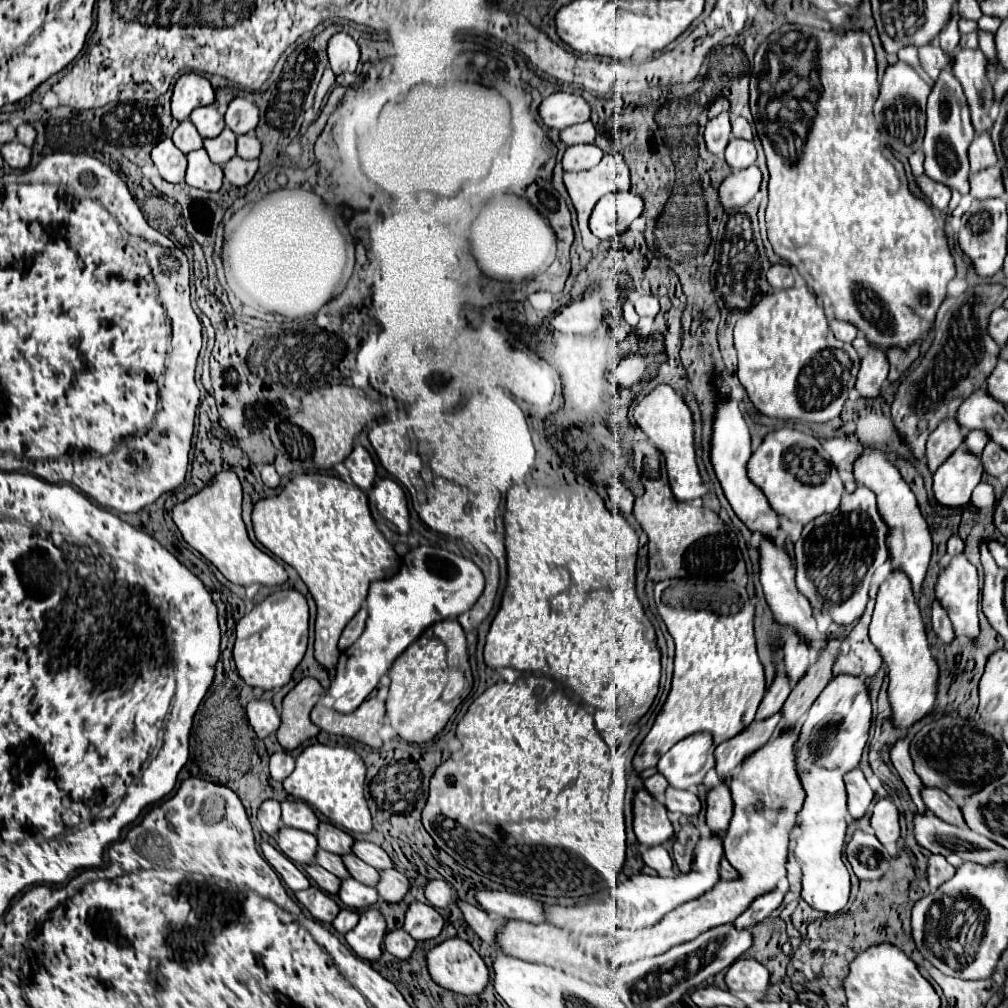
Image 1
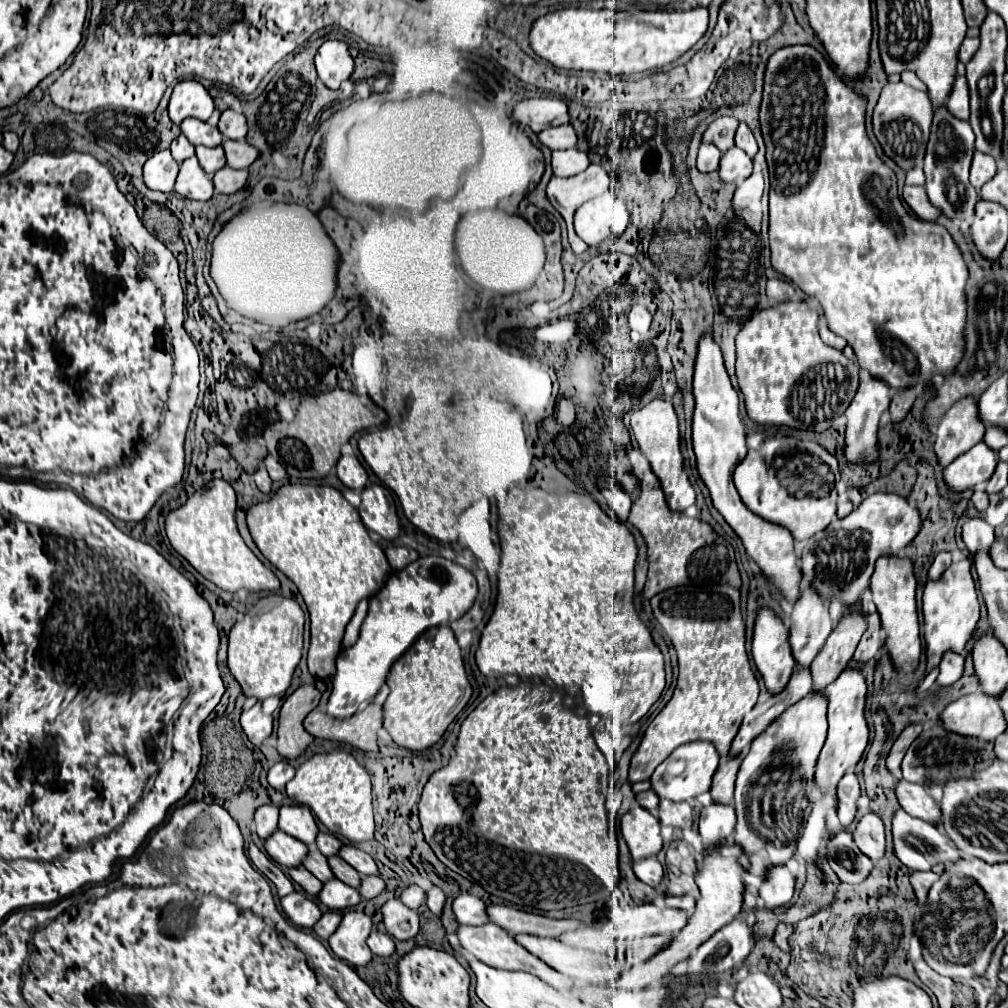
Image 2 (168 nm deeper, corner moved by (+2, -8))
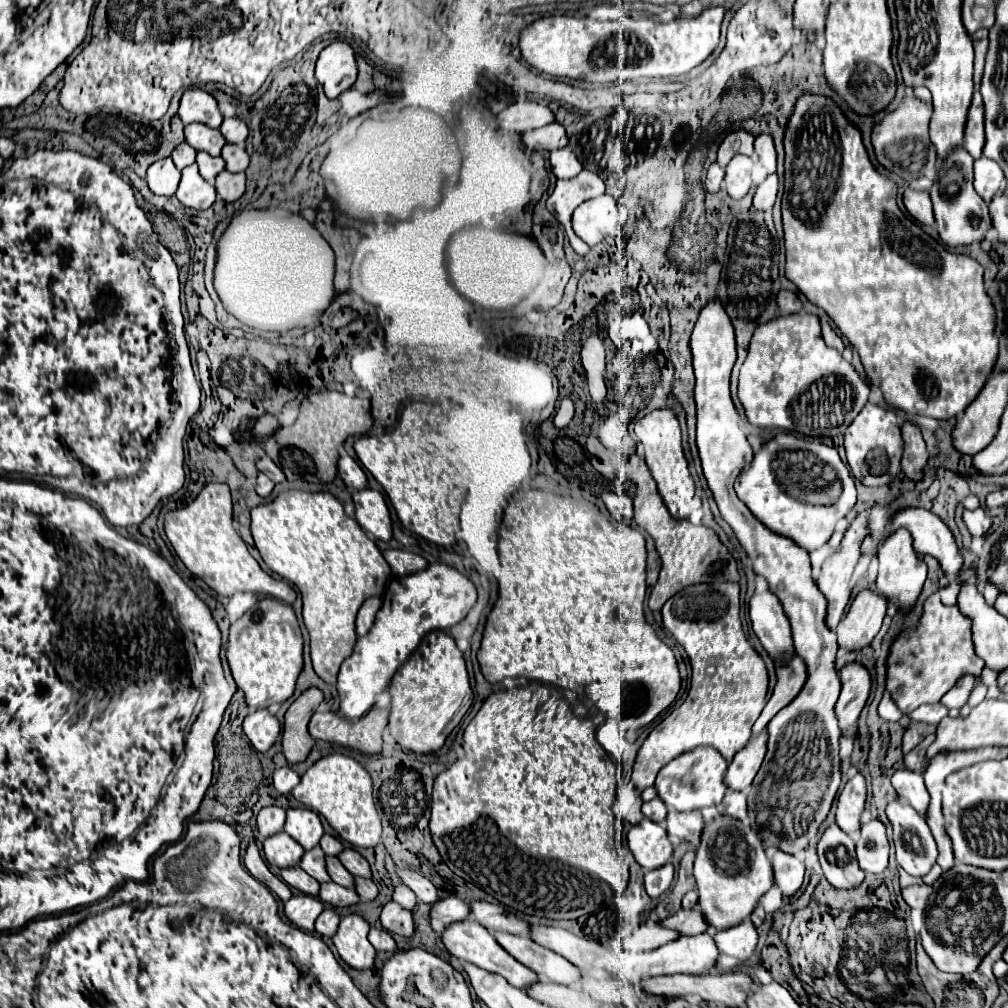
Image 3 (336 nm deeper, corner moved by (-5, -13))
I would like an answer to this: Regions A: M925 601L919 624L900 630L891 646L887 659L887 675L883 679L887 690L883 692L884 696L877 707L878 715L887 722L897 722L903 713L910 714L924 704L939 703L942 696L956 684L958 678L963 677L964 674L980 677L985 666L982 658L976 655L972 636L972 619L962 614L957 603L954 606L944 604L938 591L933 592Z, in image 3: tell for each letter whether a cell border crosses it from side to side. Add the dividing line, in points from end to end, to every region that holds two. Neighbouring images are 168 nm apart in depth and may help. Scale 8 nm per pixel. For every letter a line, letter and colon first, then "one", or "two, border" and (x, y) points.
A: two, border (887, 690), (891, 700), (902, 713)

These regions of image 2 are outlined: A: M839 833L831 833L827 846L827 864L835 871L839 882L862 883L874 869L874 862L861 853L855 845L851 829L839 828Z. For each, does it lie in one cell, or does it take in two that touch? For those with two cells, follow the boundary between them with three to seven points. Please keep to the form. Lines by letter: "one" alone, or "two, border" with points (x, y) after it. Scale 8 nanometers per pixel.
A: one

